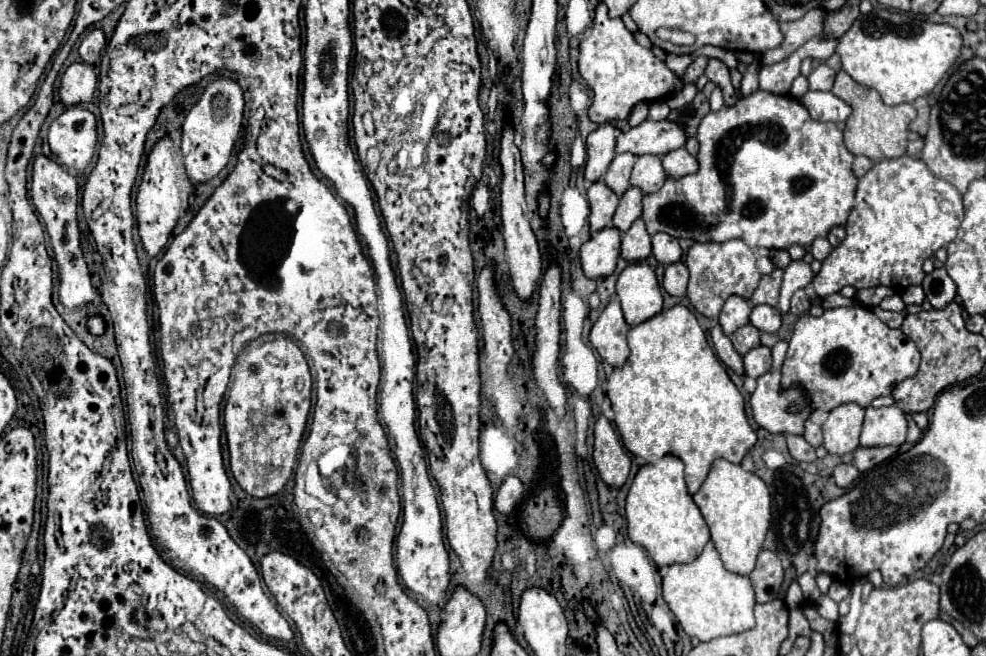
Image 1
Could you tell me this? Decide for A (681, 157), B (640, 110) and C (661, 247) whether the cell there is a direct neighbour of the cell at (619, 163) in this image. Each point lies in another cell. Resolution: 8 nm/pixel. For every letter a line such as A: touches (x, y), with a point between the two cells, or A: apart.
A: apart
B: apart
C: apart

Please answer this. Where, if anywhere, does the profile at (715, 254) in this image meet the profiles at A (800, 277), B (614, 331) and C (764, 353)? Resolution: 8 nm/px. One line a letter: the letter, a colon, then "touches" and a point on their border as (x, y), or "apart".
A: apart
B: apart
C: apart

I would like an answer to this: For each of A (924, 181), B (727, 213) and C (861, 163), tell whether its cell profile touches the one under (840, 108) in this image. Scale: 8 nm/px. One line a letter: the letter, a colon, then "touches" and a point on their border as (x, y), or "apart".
A: apart
B: touches (811, 116)
C: apart

